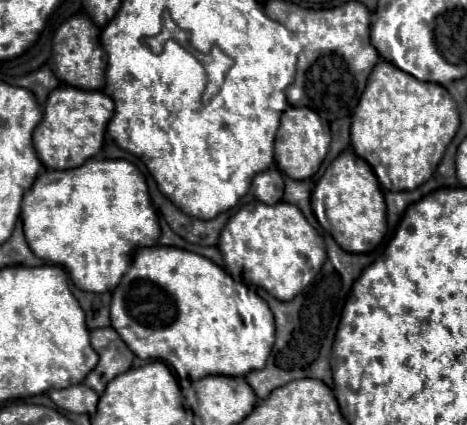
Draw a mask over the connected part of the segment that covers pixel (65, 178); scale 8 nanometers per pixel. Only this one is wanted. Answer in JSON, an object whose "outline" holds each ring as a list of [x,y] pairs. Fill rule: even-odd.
{"outline":[[[87,159],[81,167],[65,171],[45,171],[41,173],[31,191],[23,197],[21,205],[23,231],[29,249],[45,261],[65,267],[81,291],[105,293],[113,291],[137,249],[153,247],[159,241],[161,227],[155,207],[151,203],[148,186],[141,171],[125,159]]]}

